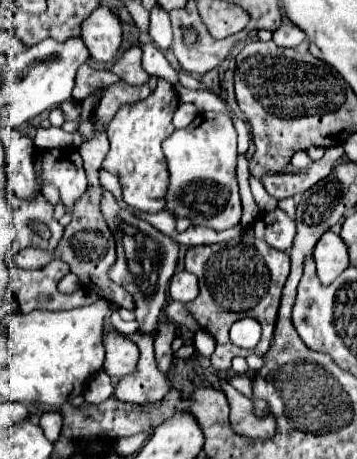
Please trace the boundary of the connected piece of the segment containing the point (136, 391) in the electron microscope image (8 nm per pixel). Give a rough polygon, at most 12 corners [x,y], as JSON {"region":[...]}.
{"region":[[152,335],[124,337],[140,347],[136,375],[116,383],[114,397],[136,405],[160,401],[170,383],[156,369]]}

